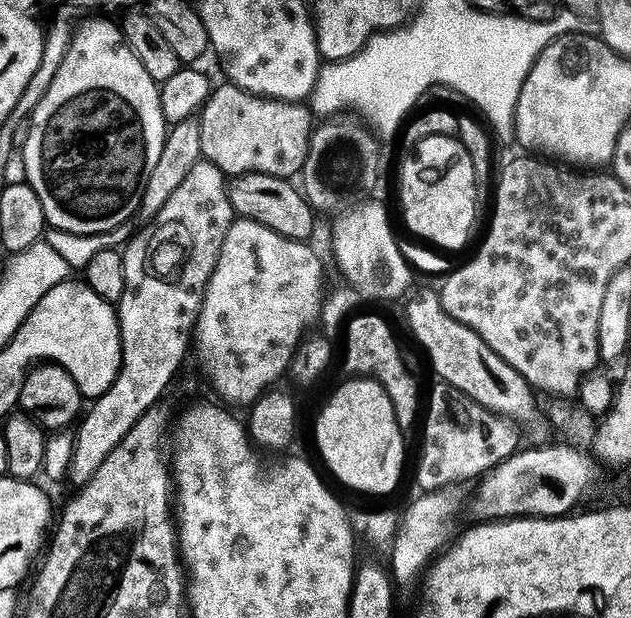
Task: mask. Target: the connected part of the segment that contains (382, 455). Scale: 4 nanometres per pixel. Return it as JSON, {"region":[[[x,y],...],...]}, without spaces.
{"region":[[[368,378],[349,380],[333,394],[317,422],[317,446],[325,466],[349,490],[393,494],[405,474],[406,431],[401,429],[391,396]]]}

